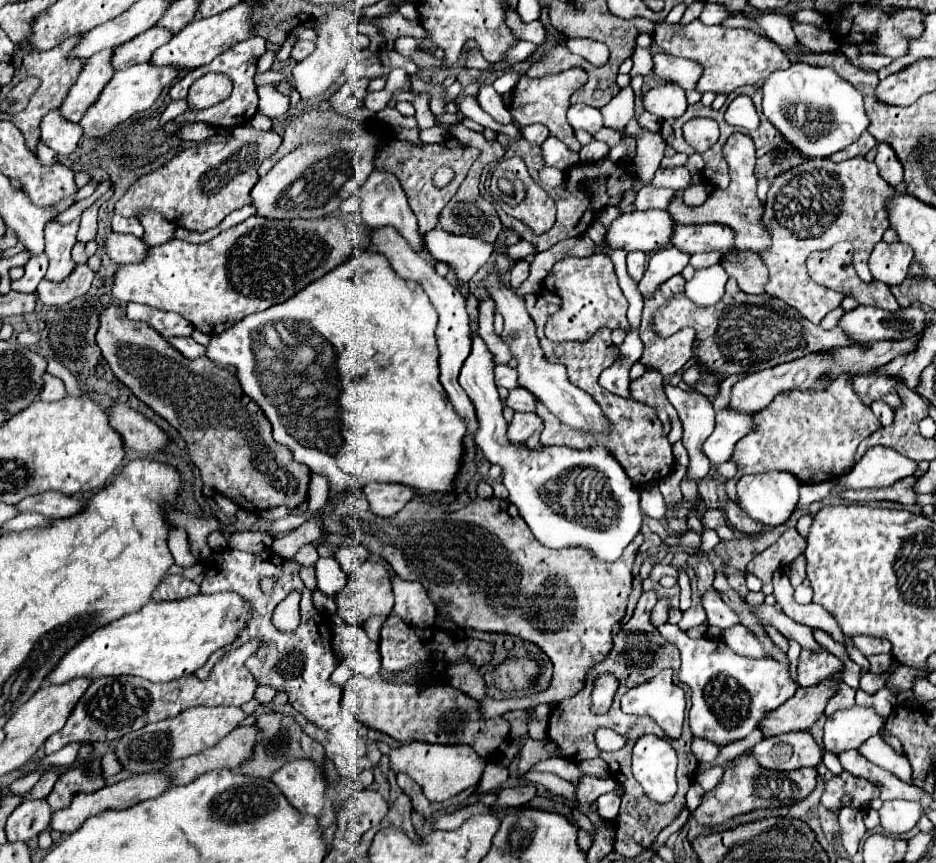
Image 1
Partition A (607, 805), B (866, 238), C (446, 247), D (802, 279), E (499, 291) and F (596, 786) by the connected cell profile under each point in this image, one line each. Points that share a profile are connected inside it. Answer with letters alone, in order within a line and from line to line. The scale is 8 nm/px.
A
B D
C
E
F

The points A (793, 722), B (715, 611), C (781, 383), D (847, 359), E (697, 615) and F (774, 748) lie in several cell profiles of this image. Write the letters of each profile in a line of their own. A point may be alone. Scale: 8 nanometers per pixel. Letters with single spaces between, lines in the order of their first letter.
A
B
C D
E
F

